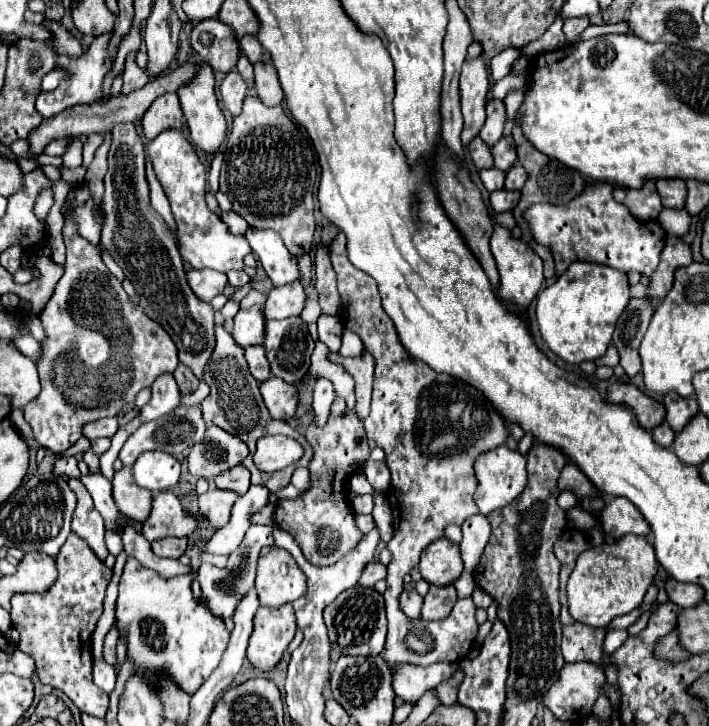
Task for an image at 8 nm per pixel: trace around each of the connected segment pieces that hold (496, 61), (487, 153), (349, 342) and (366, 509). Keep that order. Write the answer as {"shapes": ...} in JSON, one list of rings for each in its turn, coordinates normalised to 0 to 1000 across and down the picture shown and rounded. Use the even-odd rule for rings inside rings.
{"shapes":[[[[715,66],[709,72],[704,72],[698,80],[693,80],[690,85],[690,99],[693,99],[693,107],[695,110],[707,110],[709,105],[718,102],[721,96],[721,88],[735,77],[735,72],[729,66]]],[[[676,187],[659,201],[659,207],[661,207],[661,215],[664,215],[664,220],[667,220],[667,226],[670,226],[673,234],[681,234],[681,231],[693,231],[695,229],[693,207],[681,198],[681,193]]],[[[487,452],[484,457],[484,477],[478,482],[478,488],[484,492],[504,492],[512,488],[512,471],[504,460],[495,460],[495,455]]],[[[506,682],[498,689],[498,701],[504,708],[523,708],[526,698],[525,683]]]]}

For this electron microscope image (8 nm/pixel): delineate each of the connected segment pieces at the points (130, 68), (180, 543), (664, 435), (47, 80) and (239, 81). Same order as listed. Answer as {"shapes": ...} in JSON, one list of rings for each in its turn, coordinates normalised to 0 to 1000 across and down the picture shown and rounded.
{"shapes":[[[[182,74],[182,77],[179,77],[179,85],[176,85],[171,129],[182,129],[182,127],[188,127],[188,124],[196,124],[196,121],[202,121],[207,113],[210,113],[210,105],[205,102],[205,96],[199,96],[199,94],[190,88],[190,74]]],[[[230,741],[213,747],[213,755],[227,769],[252,769],[264,755],[264,741]]],[[[941,581],[924,587],[924,590],[918,592],[918,598],[921,598],[924,609],[929,609],[929,614],[938,614],[938,617],[944,617],[946,609],[949,609],[949,603],[952,603],[952,595],[946,592],[946,587],[941,587]]],[[[72,96],[69,102],[63,102],[63,105],[61,105],[58,121],[61,121],[61,124],[75,124],[75,121],[80,121],[83,110],[86,110],[86,107],[92,107],[92,105],[94,105],[94,102],[92,102],[92,99],[86,99],[86,96]]],[[[329,96],[315,107],[309,124],[312,124],[312,135],[315,135],[317,149],[326,154],[326,160],[334,160],[340,154],[340,143],[348,129],[346,110],[337,105],[337,99]]]]}

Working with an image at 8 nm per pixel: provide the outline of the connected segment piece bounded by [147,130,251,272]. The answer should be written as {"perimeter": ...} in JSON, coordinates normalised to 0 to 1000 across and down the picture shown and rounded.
{"perimeter":[[[233,179],[224,190],[213,193],[207,201],[210,218],[221,248],[230,256],[230,264],[241,281],[241,292],[250,309],[250,336],[261,364],[275,372],[298,369],[306,375],[343,372],[343,355],[354,347],[343,325],[329,322],[312,300],[292,287],[289,278],[289,231],[278,218],[272,201],[258,190],[252,179]]]}

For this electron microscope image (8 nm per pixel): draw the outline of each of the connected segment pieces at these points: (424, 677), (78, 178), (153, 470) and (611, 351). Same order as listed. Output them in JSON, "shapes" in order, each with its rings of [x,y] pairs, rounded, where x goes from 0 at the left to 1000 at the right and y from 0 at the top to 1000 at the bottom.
{"shapes":[[[[563,915],[554,917],[554,950],[571,967],[588,967],[605,948],[636,934],[645,923],[645,915]]],[[[89,231],[89,237],[86,237],[86,245],[94,251],[94,253],[114,253],[117,251],[117,242],[120,242],[120,231],[109,231],[109,234],[94,234],[94,231]]],[[[236,623],[199,625],[188,642],[190,667],[213,678],[241,675],[252,661],[252,636]]],[[[862,474],[859,479],[856,479],[856,485],[853,485],[853,490],[848,490],[848,493],[842,493],[839,496],[839,501],[842,504],[870,504],[873,501],[873,488],[870,488],[870,479]]]]}

